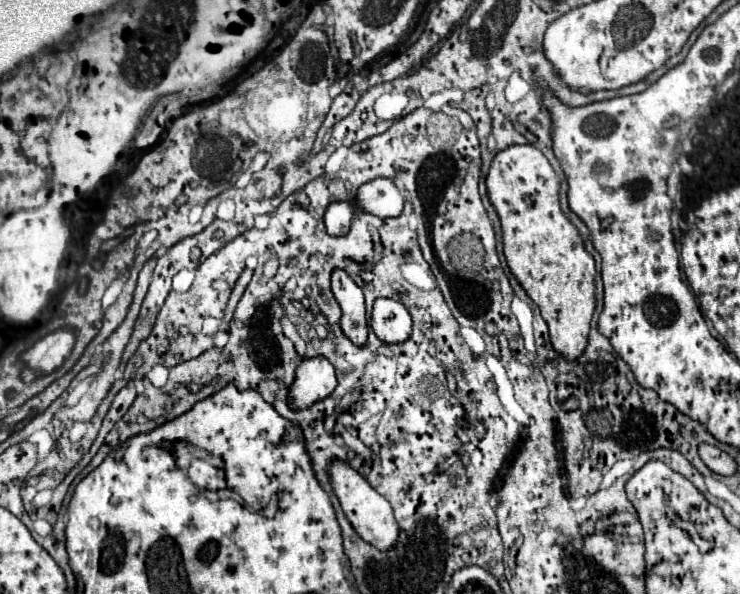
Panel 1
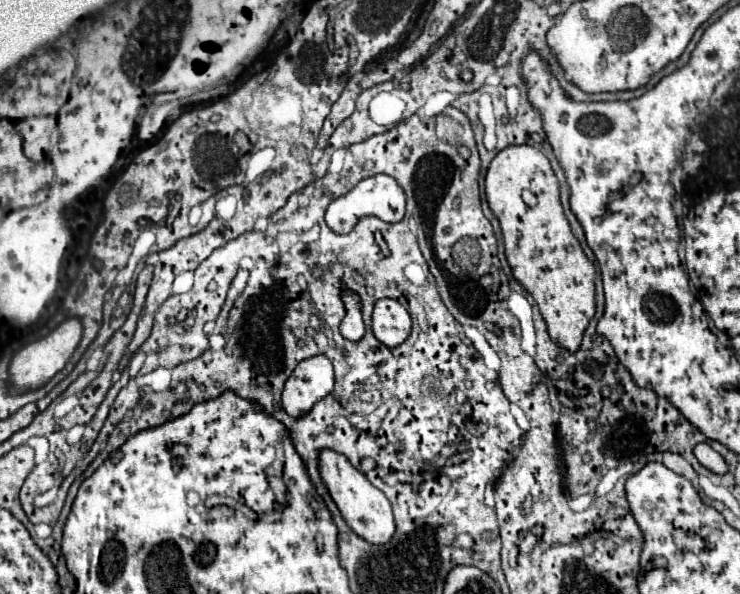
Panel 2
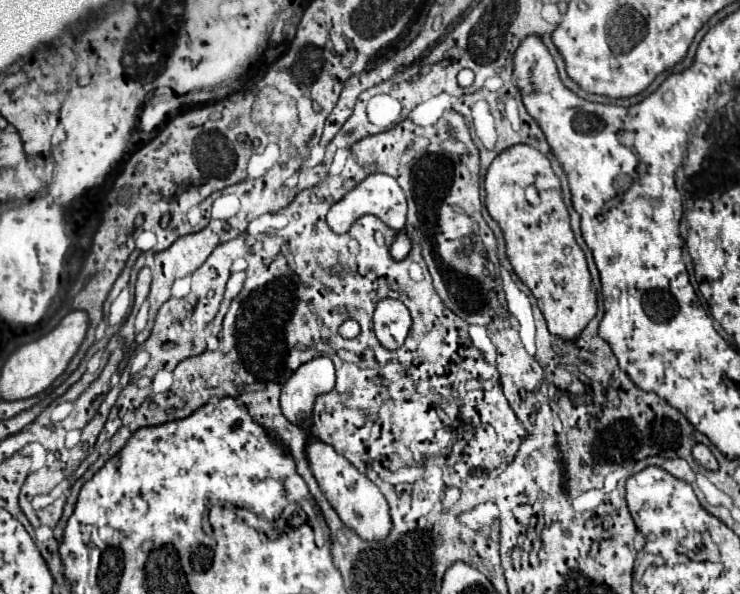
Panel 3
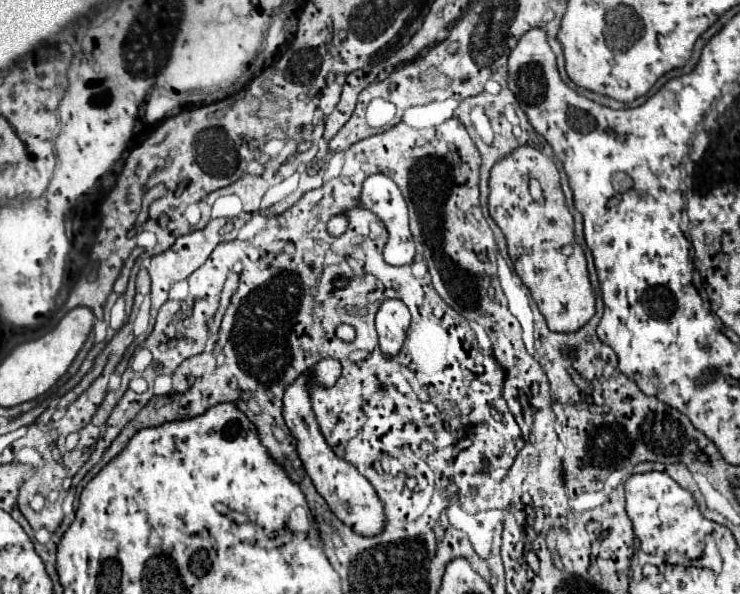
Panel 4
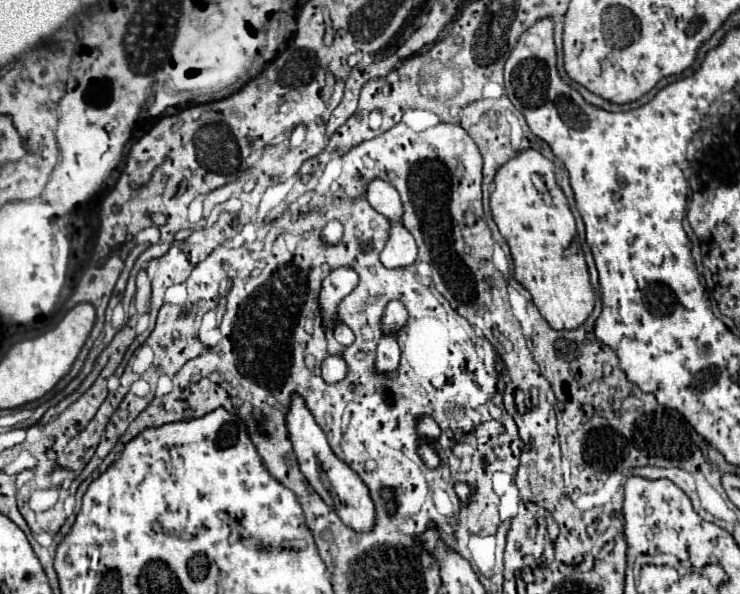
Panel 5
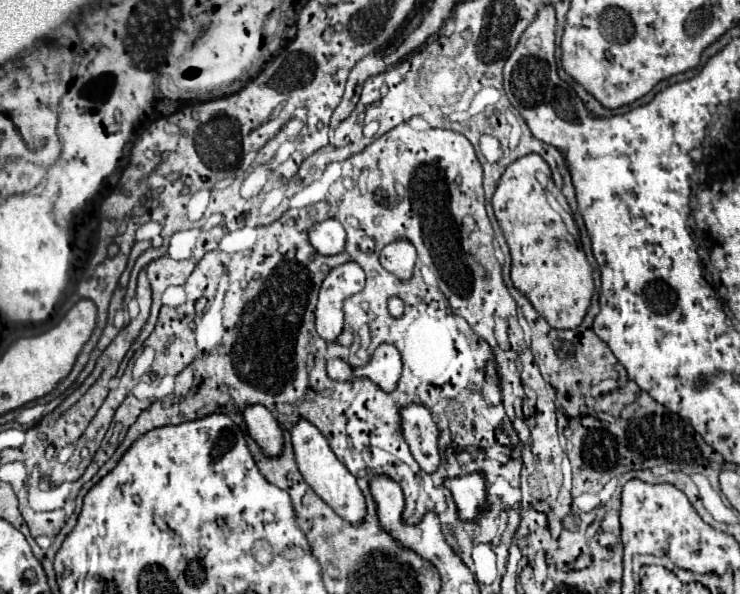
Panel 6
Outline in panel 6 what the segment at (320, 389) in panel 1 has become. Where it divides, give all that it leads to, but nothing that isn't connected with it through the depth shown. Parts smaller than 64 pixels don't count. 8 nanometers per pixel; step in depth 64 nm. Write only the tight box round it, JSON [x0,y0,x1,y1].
[290,358,366,526]

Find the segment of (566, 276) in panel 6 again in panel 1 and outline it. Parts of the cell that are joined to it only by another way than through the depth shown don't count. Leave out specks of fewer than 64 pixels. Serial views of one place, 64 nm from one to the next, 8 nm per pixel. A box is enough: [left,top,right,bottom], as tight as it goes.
[486,146,596,360]

